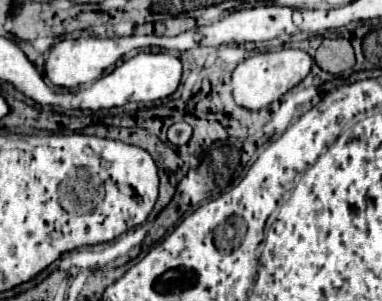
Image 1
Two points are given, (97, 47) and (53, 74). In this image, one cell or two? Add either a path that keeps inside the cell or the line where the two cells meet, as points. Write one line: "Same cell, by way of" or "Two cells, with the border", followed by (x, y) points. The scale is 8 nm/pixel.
Same cell, by way of (77, 70)

